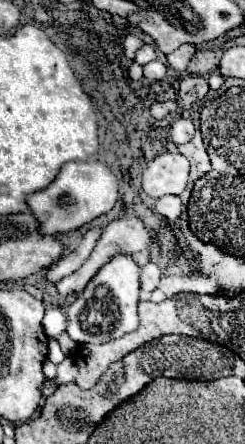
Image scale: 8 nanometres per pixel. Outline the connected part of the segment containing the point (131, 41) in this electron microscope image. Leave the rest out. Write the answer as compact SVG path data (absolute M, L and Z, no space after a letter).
M128 32L128 34L126 34L126 38L124 38L124 42L122 42L124 56L126 56L128 60L134 60L134 54L136 54L136 50L138 50L142 44L144 44L144 42L142 42L142 38L140 38L138 34Z

